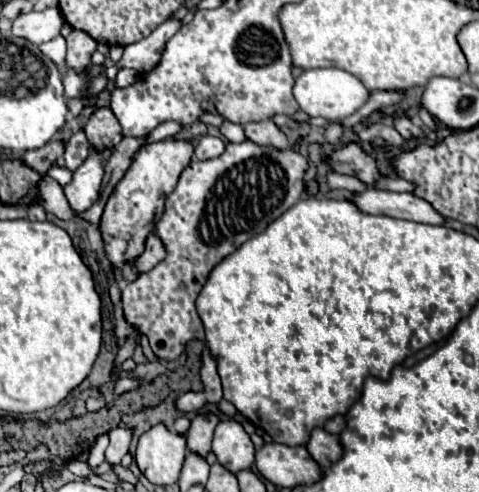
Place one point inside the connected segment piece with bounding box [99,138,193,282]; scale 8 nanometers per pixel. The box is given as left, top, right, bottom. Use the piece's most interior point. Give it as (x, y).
(130, 215)

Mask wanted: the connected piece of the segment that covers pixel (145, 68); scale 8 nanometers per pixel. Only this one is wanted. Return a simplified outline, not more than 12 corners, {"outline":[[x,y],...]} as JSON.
{"outline":[[165,20],[127,46],[117,70],[145,74],[157,66],[167,40],[181,28]]}

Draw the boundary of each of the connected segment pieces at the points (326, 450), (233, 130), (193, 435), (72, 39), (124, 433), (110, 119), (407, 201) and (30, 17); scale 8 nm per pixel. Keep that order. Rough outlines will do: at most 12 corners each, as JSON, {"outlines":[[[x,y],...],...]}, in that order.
{"outlines":[[[313,430],[307,452],[329,468],[341,458],[341,444],[335,434]],[[225,120],[219,126],[229,142],[245,140],[239,124]],[[197,414],[187,432],[189,452],[207,458],[219,418]],[[83,30],[67,36],[67,64],[83,70],[97,42]],[[119,426],[109,432],[105,462],[117,466],[129,452],[133,430]],[[97,108],[85,126],[93,148],[121,142],[121,128],[109,108]],[[365,190],[353,202],[369,214],[445,224],[413,194]],[[59,8],[21,14],[13,36],[43,44],[59,36],[65,18]]]}

